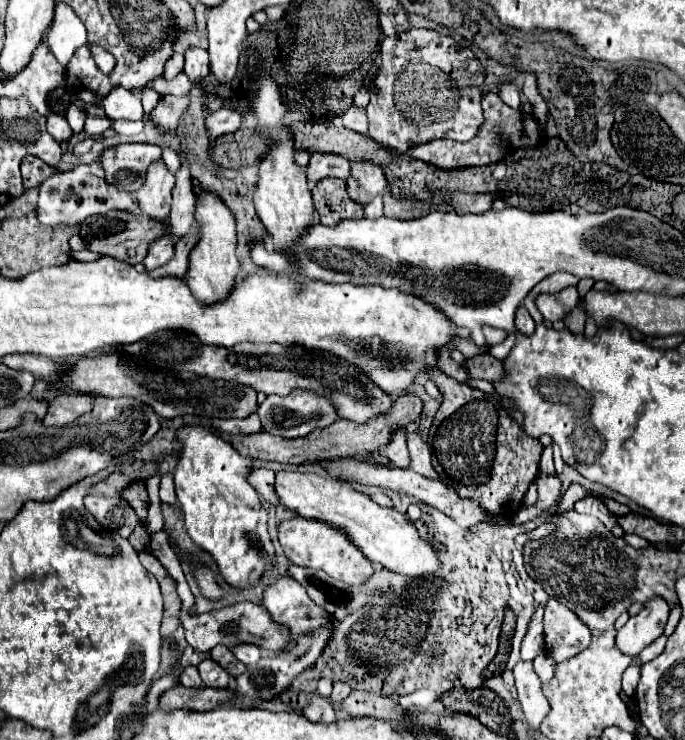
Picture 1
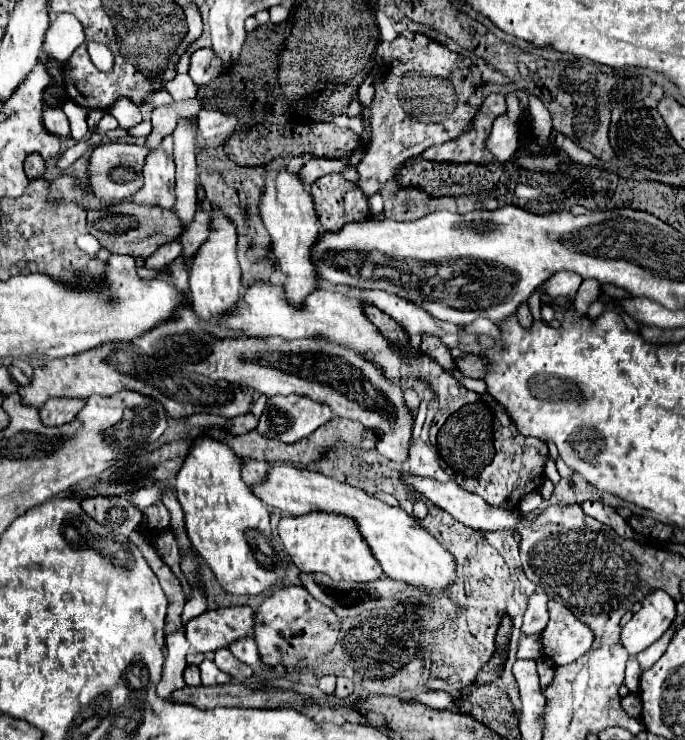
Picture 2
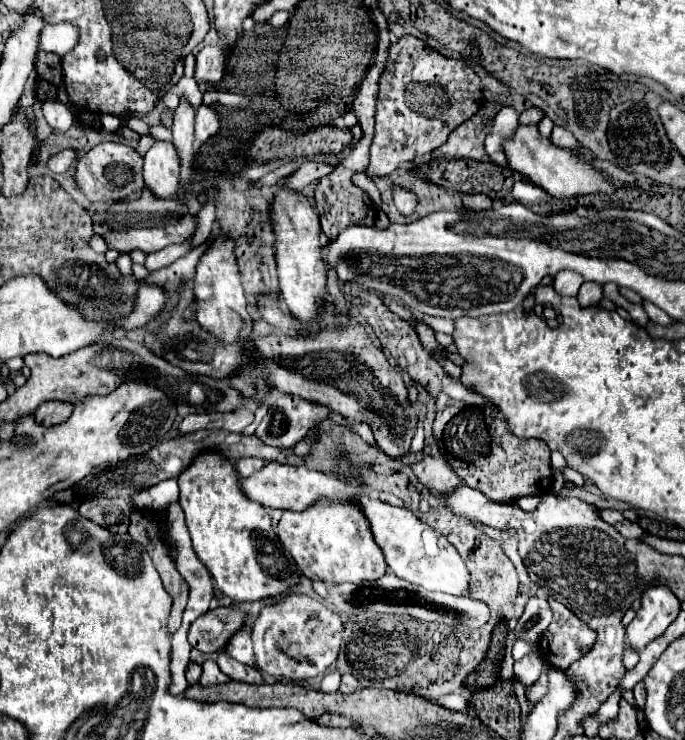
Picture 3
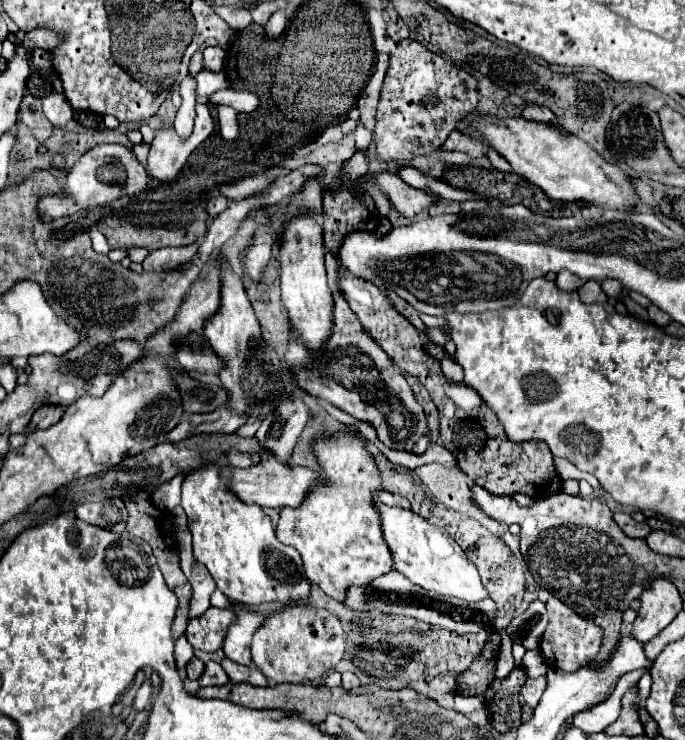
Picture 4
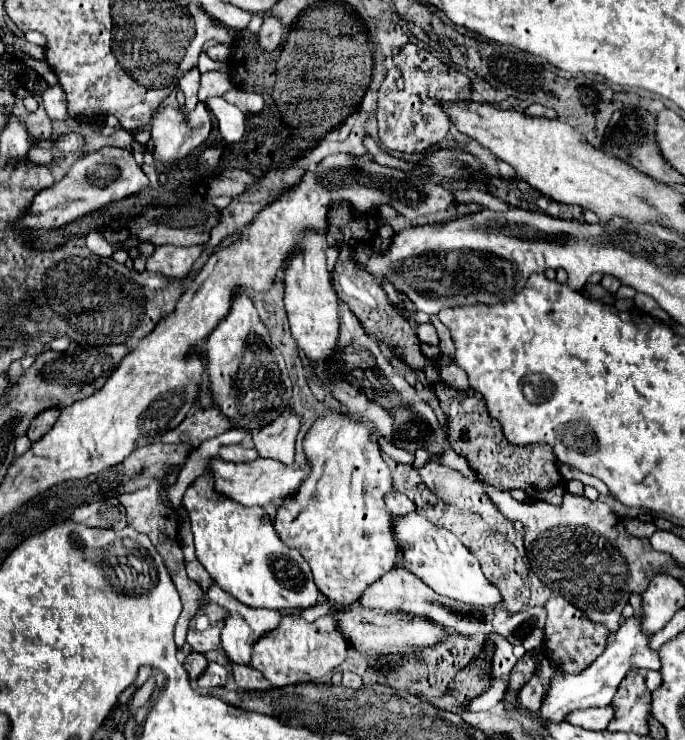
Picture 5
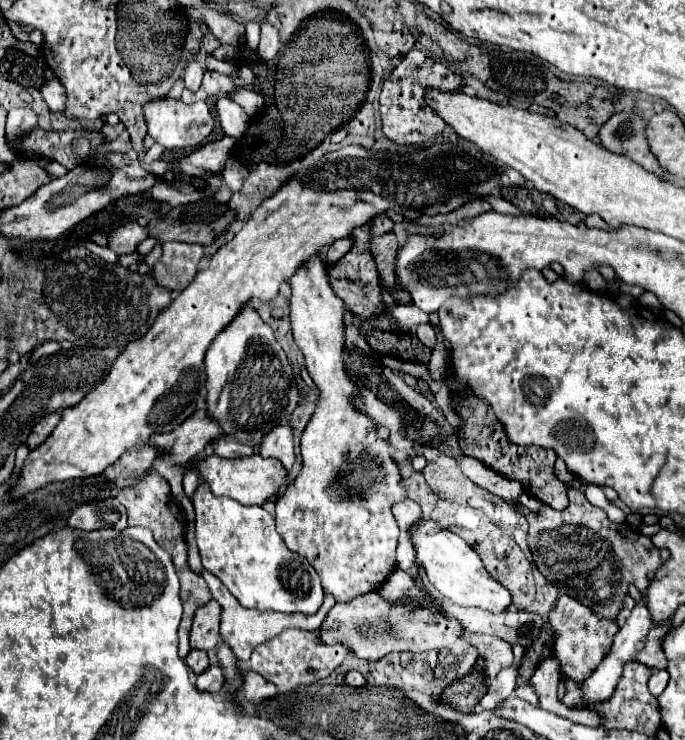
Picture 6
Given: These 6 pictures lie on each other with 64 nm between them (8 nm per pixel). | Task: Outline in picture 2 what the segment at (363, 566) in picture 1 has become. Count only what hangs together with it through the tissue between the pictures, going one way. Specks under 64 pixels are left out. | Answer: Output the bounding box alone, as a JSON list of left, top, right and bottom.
[278,514,382,582]

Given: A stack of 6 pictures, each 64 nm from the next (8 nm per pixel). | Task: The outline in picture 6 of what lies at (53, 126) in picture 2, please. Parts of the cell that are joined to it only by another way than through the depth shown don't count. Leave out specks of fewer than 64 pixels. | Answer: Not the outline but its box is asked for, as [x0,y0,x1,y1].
[40,78,66,114]

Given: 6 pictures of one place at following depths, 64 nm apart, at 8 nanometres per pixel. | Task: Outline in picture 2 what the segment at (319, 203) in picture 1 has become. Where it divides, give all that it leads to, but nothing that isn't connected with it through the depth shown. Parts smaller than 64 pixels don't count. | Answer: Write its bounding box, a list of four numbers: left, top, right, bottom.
[312,174,370,230]

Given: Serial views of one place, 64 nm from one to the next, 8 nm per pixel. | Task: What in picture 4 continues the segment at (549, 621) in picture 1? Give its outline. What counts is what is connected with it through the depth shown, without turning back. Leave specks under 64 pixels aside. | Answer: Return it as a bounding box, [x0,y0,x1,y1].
[540,598,602,672]

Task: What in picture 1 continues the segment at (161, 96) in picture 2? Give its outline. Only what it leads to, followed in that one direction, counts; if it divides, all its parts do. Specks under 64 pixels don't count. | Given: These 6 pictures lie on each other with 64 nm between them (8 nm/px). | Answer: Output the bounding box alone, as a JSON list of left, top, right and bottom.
[140,88,158,112]

